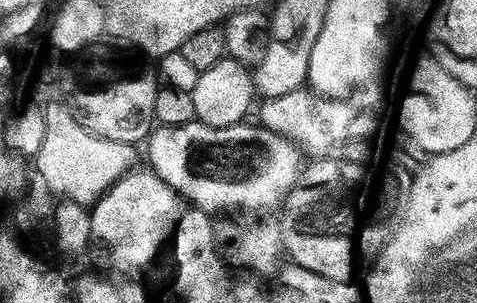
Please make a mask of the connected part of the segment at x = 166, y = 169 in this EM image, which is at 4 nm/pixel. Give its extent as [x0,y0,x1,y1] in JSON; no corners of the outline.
[147,121,302,213]

